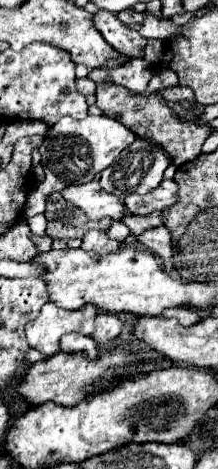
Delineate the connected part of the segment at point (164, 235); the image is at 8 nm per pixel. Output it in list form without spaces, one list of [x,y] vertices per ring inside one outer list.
[[[162,225],[162,227],[156,227],[156,229],[144,231],[144,233],[138,237],[138,243],[140,243],[144,249],[152,251],[154,255],[162,257],[164,261],[170,261],[170,259],[172,259],[172,249],[174,249],[174,247],[172,247],[172,237],[170,237],[170,231],[164,229],[164,225]]]

